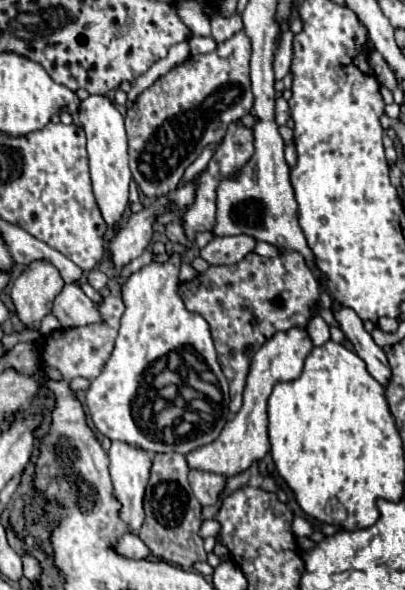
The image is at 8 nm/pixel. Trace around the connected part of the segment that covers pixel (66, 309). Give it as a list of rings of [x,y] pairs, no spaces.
[[[68,283],[62,287],[62,291],[56,295],[54,299],[54,307],[52,307],[52,315],[60,321],[60,325],[66,329],[70,327],[80,327],[80,325],[88,325],[88,323],[96,323],[100,321],[100,313],[96,309],[96,305],[84,295],[84,291],[76,285],[76,283]]]

